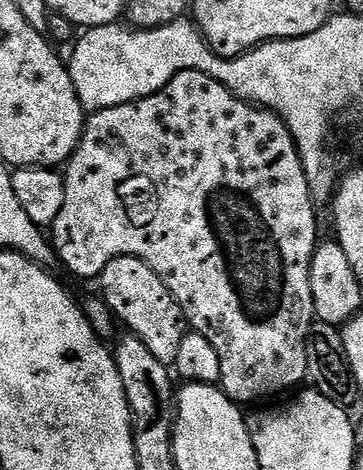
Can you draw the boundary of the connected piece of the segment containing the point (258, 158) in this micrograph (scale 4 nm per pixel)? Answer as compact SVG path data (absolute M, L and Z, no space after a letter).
M185 70L168 82L152 96L134 100L121 106L102 108L86 117L83 136L75 153L65 165L65 202L61 214L51 224L49 239L55 245L55 255L60 265L64 264L75 276L94 281L118 256L141 258L169 286L173 298L183 311L184 321L194 331L199 332L217 350L221 358L221 378L219 384L223 392L234 404L248 406L270 396L279 396L298 389L299 383L307 380L307 335L315 320L313 290L311 289L311 259L320 243L319 220L315 217L317 201L311 195L311 187L299 157L293 134L283 118L269 108L242 100L234 96L221 82L209 74L197 70Z

